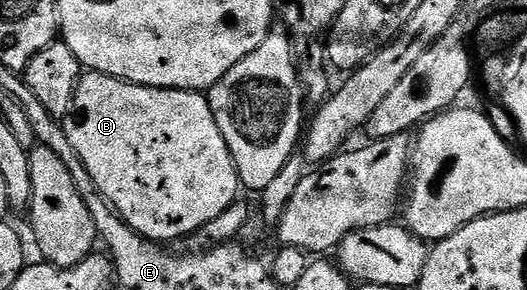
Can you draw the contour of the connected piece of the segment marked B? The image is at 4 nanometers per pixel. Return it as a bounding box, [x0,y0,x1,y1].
[61,72,239,244]

